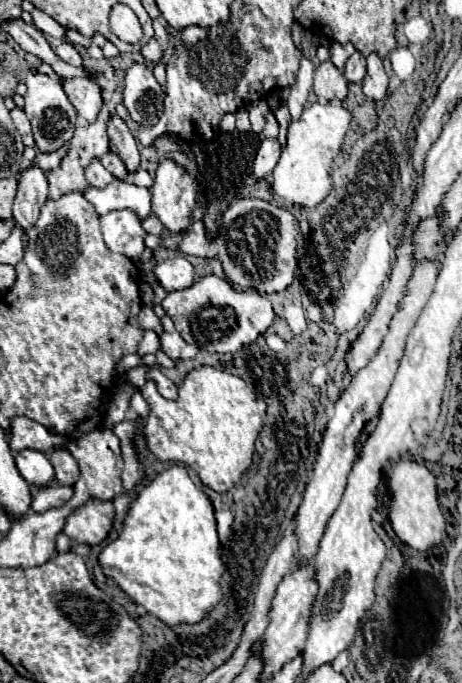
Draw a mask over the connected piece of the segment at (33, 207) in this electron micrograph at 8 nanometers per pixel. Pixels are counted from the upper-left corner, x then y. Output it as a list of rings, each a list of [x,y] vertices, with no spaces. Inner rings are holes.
[[[25,168],[19,174],[19,188],[13,202],[13,220],[21,228],[31,228],[41,206],[47,202],[47,178],[39,168]]]

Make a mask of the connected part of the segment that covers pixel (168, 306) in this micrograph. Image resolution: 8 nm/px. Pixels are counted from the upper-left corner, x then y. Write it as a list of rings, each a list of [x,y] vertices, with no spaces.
[[[215,274],[197,278],[195,284],[185,290],[169,292],[161,304],[163,304],[165,312],[173,318],[175,328],[179,330],[183,340],[187,344],[197,344],[209,352],[237,352],[241,346],[255,342],[257,336],[263,334],[275,320],[275,312],[271,308],[271,302],[265,296],[261,296],[255,290],[237,290],[237,288],[233,288],[233,284],[227,278],[215,276]]]

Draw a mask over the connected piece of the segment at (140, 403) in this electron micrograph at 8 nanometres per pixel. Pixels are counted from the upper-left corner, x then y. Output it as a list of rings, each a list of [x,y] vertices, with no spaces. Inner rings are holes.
[[[139,392],[133,394],[133,398],[131,398],[131,408],[133,408],[141,418],[145,418],[145,416],[149,414],[149,404],[145,402],[145,398],[143,398]]]

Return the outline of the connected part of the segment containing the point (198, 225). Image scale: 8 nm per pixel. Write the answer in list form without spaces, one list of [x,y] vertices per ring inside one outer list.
[[[195,222],[193,228],[191,228],[191,232],[183,232],[183,242],[181,242],[179,250],[183,254],[211,258],[209,256],[209,246],[211,246],[211,240],[205,238],[205,226],[203,226],[203,222]]]

